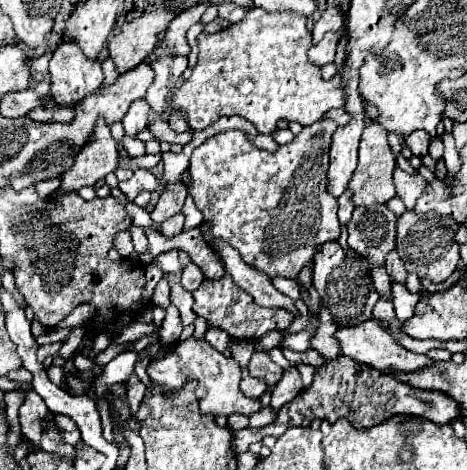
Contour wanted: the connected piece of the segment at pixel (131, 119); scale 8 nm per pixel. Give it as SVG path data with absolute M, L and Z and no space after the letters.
M145 99L135 101L127 115L123 117L123 129L127 137L137 137L137 133L141 133L147 127L147 113L149 113L149 105Z

